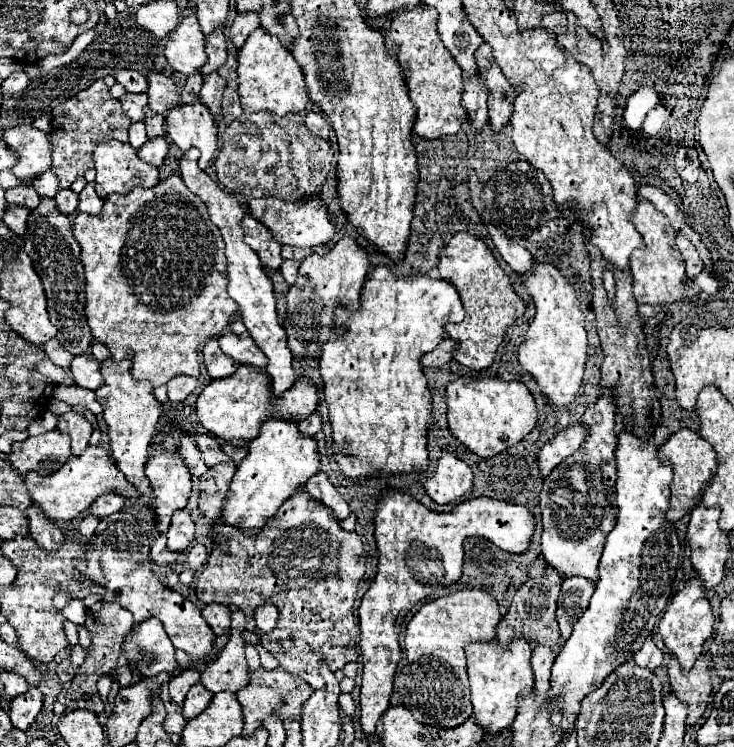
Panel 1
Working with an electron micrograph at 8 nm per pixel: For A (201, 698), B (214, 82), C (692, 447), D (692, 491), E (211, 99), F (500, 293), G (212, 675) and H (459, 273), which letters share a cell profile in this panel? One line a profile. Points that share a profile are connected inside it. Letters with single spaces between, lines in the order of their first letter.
A
B E
C D
F H
G

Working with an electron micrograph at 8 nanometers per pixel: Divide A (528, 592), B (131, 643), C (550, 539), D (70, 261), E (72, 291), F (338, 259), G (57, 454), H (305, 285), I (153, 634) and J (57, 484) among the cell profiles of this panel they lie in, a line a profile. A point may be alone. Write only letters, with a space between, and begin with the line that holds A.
A
B I
C
D E
F H
G
J

